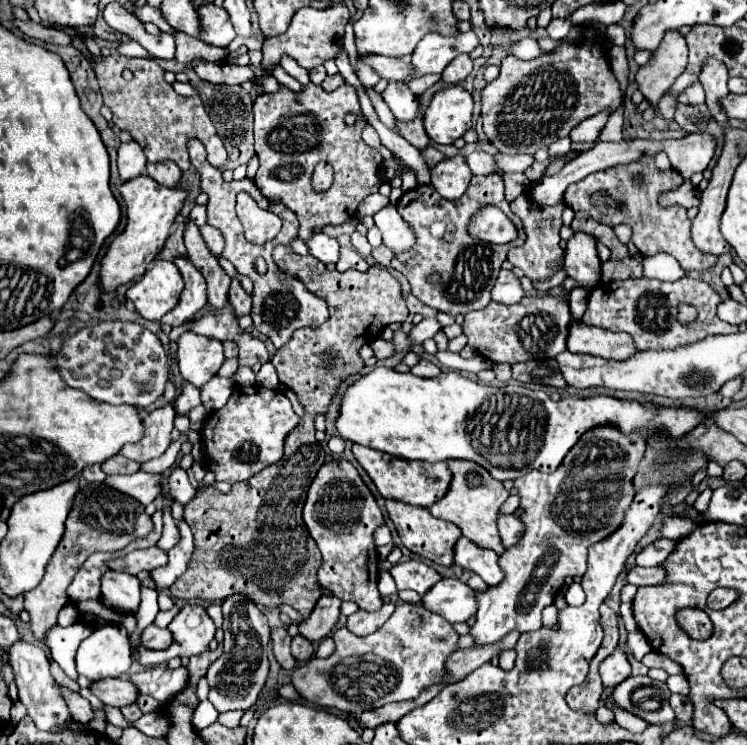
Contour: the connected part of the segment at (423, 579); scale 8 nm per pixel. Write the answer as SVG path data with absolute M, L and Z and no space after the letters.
M415 559L393 565L389 573L391 573L399 591L401 589L413 589L421 597L441 579L441 575L433 567L425 565L423 561L415 561Z

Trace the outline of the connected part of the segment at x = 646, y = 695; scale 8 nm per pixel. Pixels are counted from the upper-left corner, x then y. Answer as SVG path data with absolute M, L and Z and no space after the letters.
M629 677L623 681L623 685L617 685L613 691L613 697L617 701L617 705L625 707L627 711L639 715L641 719L645 719L647 723L671 723L675 721L675 713L669 707L669 689L665 683L661 681L653 681L651 677Z

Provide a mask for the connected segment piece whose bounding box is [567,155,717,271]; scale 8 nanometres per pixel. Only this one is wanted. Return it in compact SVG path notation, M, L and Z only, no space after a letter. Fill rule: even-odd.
M649 155L649 157L641 157L641 159L637 159L633 163L627 163L627 165L617 165L617 167L605 169L605 171L591 173L583 181L569 185L567 205L573 207L573 211L587 211L593 219L597 219L597 221L601 221L609 227L615 227L617 223L631 225L633 243L635 243L635 247L639 249L639 253L643 257L653 257L657 253L669 253L679 261L679 265L685 271L709 269L709 267L717 265L717 257L715 255L705 255L693 245L693 241L691 241L691 219L687 217L687 211L683 207L677 207L677 205L663 209L657 203L659 193L675 189L677 183L683 183L681 173L677 173L675 169L665 169L665 171L657 169L655 159ZM635 175L641 177L639 185L633 181ZM597 191L605 191L609 195L607 213L597 211L591 203L591 195L597 193Z

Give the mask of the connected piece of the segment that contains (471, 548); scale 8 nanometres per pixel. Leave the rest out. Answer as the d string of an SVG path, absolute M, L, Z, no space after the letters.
M461 537L455 545L455 565L477 573L489 587L499 585L503 581L497 553L473 545L471 541L467 541L467 537Z

